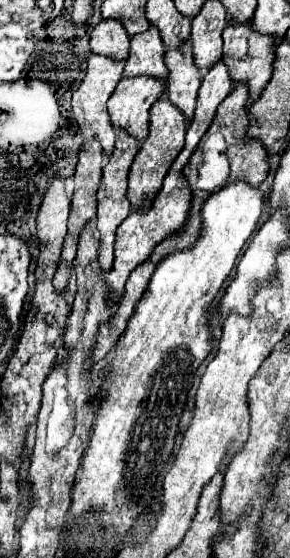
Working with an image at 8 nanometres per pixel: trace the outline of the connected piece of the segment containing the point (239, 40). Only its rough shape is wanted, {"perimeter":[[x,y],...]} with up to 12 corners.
{"perimeter":[[247,25],[223,31],[231,81],[249,89],[249,109],[273,73],[273,37]]}

